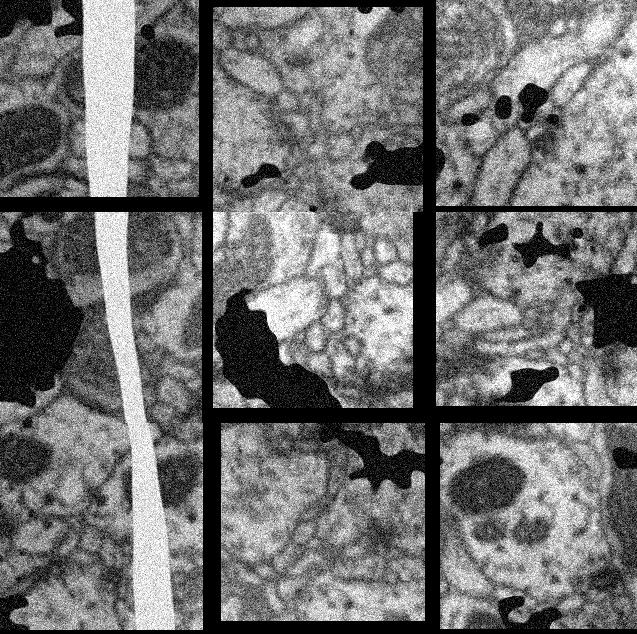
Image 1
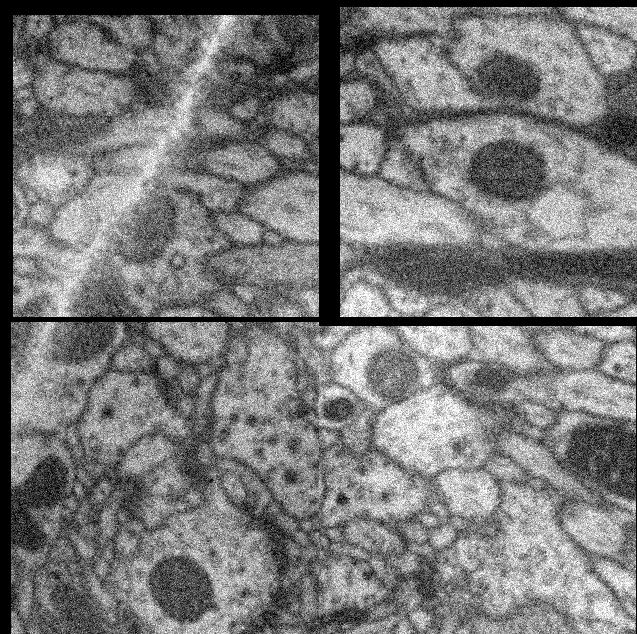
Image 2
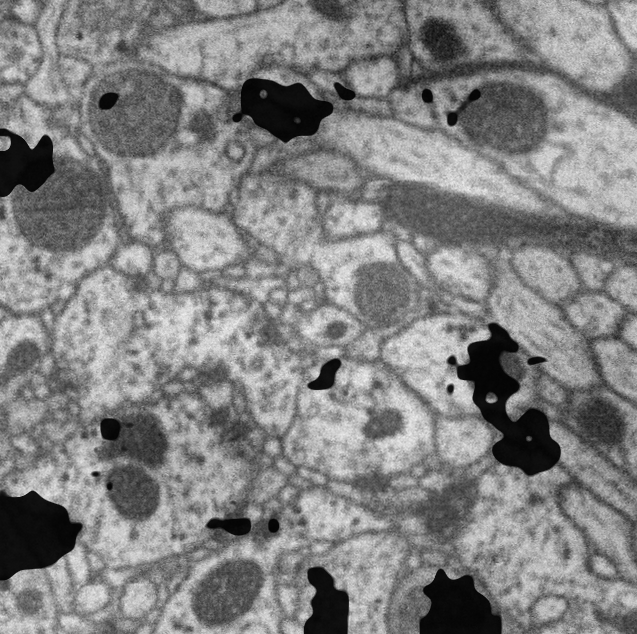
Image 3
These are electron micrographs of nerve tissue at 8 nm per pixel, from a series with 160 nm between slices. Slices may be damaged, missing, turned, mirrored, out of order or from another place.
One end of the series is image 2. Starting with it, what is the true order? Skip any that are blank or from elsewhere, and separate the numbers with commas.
2, 3, 1

